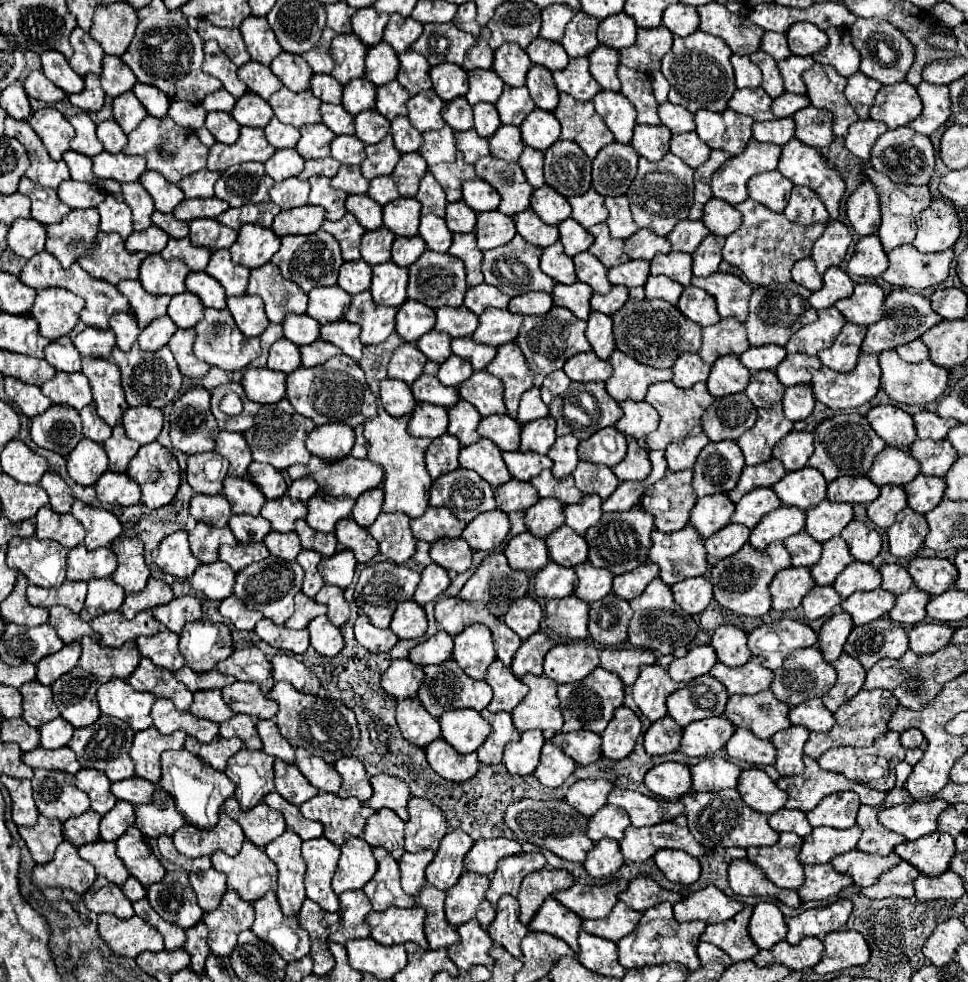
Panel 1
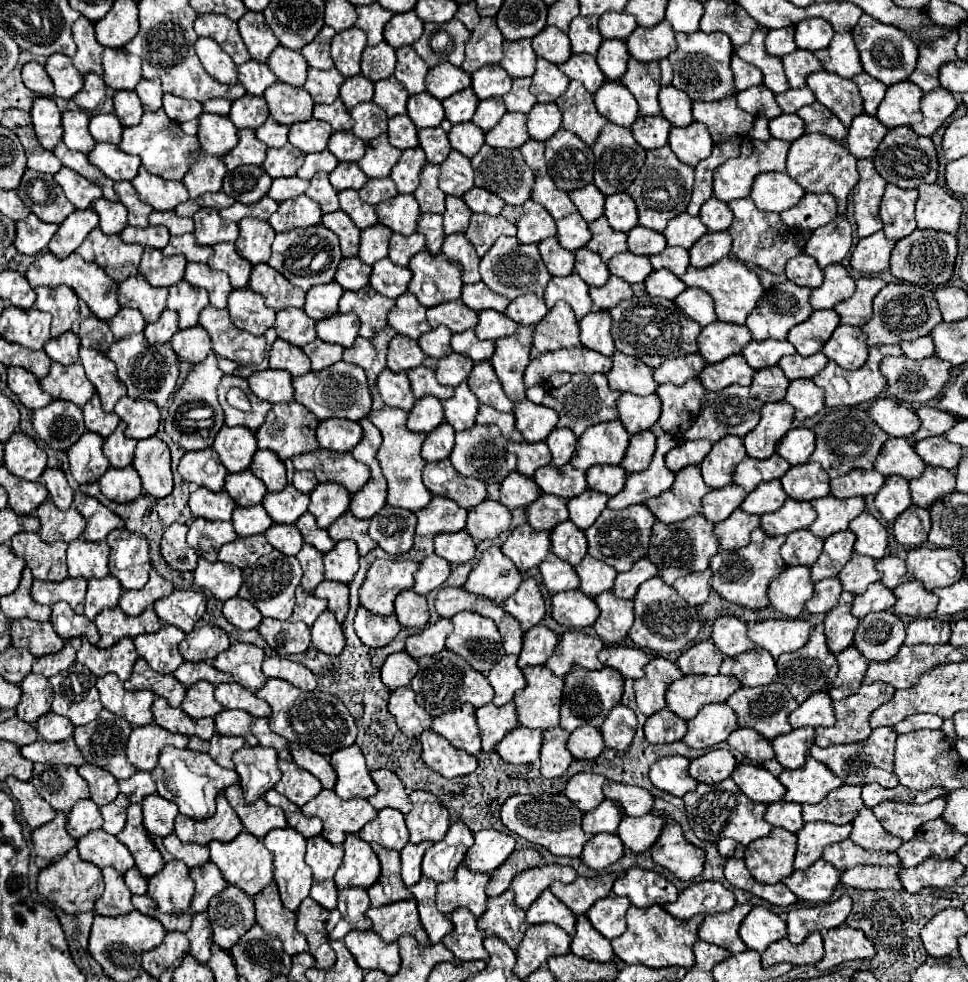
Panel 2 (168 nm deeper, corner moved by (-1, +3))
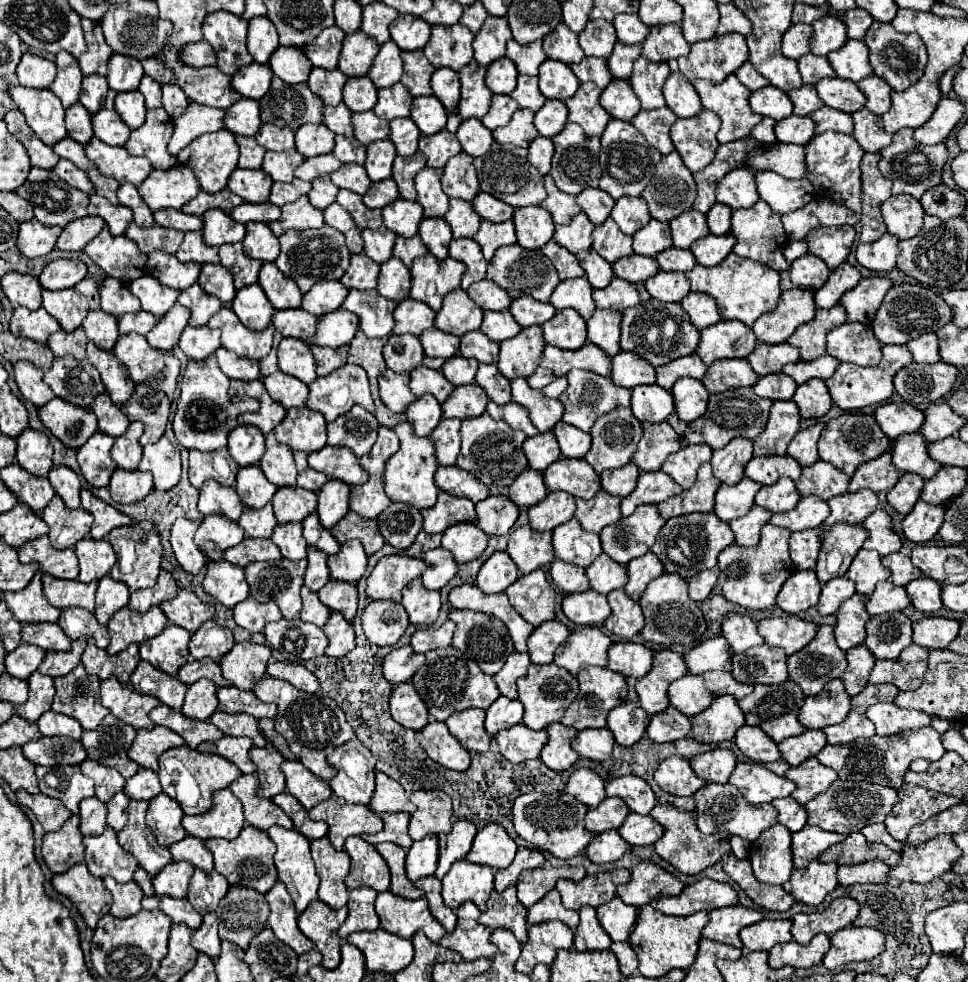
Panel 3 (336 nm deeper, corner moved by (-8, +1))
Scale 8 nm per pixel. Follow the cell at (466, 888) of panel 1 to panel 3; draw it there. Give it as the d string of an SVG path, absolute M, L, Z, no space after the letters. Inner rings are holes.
M458 860L442 878L442 898L446 908L456 910L462 902L474 902L480 912L486 910L486 900L494 890L494 870L490 866Z

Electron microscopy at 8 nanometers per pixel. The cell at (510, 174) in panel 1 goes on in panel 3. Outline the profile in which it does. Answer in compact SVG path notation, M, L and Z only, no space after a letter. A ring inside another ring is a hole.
M494 142L490 152L486 156L474 158L474 168L478 172L480 180L480 190L492 194L494 198L514 206L514 208L524 208L524 206L536 206L546 198L546 188L544 188L544 178L538 174L538 170L530 164L528 152L524 148L512 146L512 144L498 144Z

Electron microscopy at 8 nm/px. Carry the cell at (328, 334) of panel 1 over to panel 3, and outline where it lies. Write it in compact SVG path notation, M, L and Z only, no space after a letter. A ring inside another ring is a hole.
M340 308L334 314L320 316L314 344L338 348L350 344L356 332L358 332L358 316Z

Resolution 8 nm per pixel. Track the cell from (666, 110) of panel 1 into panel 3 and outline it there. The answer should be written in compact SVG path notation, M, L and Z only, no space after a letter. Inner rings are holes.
M680 72L670 74L670 78L666 80L662 92L664 92L668 108L678 118L692 118L694 114L698 114L702 110L696 88L690 82L686 82L686 78L682 78Z

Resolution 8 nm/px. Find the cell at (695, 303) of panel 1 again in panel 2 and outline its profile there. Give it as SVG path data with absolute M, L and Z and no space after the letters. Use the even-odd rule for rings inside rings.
M687 288L675 298L675 304L699 326L707 326L717 320L711 296L707 296L707 292L703 292L701 288Z

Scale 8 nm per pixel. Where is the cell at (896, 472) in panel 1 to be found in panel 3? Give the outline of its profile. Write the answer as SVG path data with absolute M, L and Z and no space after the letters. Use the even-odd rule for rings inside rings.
M920 432L900 434L892 444L892 464L900 472L914 472L924 480L940 470L940 464L926 454L926 440Z

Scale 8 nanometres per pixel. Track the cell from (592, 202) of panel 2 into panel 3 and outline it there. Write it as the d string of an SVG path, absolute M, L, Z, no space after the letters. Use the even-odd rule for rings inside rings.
M586 188L584 192L576 196L576 202L586 212L590 222L596 226L602 224L610 216L612 206L614 206L614 198L600 188Z

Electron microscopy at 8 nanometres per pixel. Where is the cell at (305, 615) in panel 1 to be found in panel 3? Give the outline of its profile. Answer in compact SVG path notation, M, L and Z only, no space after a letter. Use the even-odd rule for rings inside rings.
M306 586L302 588L302 604L304 604L304 608L300 612L300 620L302 622L312 622L318 628L322 628L326 624L326 620L330 618L330 614L332 614L332 610L326 604L320 602L318 594L314 594Z

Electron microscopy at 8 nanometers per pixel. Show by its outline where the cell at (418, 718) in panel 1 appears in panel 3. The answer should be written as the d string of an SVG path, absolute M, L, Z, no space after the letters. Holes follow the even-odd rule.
M410 682L394 688L390 696L390 712L398 724L416 732L420 732L428 724L428 710Z

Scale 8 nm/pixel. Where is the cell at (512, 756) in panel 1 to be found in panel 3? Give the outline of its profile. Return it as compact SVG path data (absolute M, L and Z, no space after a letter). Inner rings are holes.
M516 724L510 730L502 730L496 736L500 744L500 754L510 762L524 762L528 758L538 758L548 742L546 730L530 730L524 724Z

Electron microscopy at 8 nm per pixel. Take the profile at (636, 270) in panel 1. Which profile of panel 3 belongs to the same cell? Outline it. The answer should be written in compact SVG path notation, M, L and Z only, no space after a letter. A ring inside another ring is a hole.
M632 254L632 256L626 256L626 258L620 258L612 264L614 268L614 274L622 280L628 280L630 284L638 284L638 282L646 282L648 278L652 278L654 274L660 272L660 266L656 262L656 258L650 258L650 256L638 256L638 254Z

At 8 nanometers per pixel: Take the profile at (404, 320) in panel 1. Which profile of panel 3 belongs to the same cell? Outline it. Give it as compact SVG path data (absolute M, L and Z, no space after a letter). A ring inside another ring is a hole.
M406 298L398 304L398 308L394 310L394 318L396 318L396 326L394 326L394 334L414 334L414 336L422 336L424 330L434 328L434 310L430 306L426 306L424 302Z

